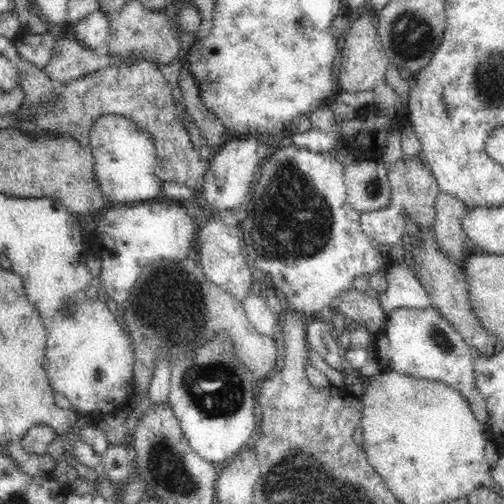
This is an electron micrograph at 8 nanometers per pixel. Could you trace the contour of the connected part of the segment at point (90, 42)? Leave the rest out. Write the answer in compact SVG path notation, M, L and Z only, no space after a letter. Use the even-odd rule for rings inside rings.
M100 9L79 20L74 26L76 40L90 50L101 51L100 47L107 44L110 36L108 20L109 15L101 12Z

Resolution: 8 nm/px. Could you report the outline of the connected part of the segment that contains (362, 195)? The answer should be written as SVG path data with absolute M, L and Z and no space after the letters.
M359 159L346 165L345 187L349 206L360 214L390 206L390 183L382 160Z

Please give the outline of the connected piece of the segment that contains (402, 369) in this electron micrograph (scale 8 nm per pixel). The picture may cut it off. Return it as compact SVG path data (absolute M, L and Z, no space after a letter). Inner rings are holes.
M434 306L421 310L401 308L385 316L382 329L375 334L376 359L380 372L396 371L403 375L440 381L462 393L475 417L487 424L489 410L480 394L473 373L479 351L471 347L464 337L438 312Z

